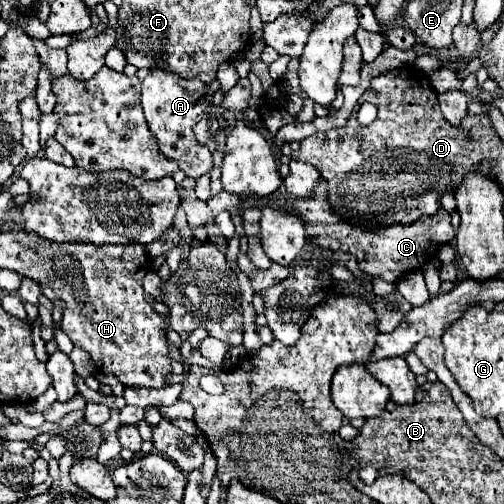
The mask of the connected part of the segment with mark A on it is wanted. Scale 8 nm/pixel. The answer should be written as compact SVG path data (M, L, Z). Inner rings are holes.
M153 70L143 80L141 106L145 110L147 126L157 140L157 148L165 158L175 160L185 176L191 178L199 178L213 168L209 148L199 144L193 134L193 126L201 120L205 108L211 106L211 100L213 94L209 92L209 86L197 78L177 78L165 70Z

